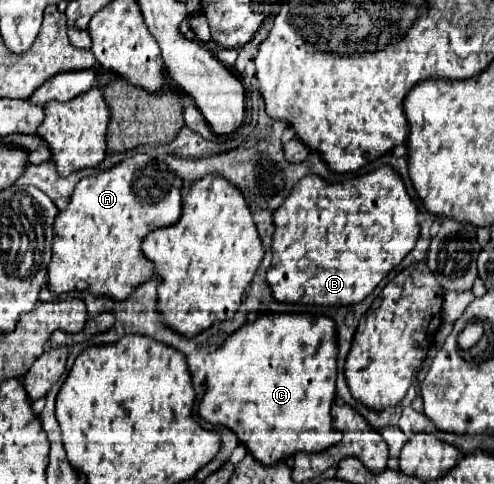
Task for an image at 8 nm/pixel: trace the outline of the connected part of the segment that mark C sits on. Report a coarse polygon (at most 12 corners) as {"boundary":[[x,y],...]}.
{"boundary":[[262,313],[206,361],[198,415],[274,465],[342,441],[336,331]]}

